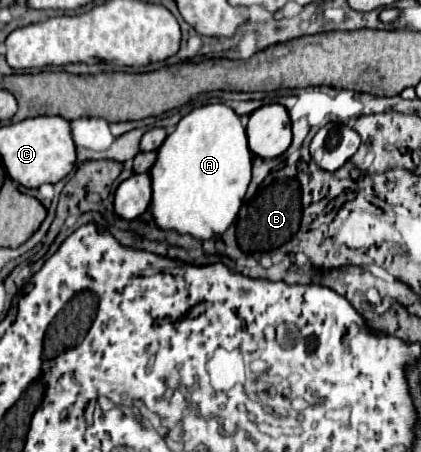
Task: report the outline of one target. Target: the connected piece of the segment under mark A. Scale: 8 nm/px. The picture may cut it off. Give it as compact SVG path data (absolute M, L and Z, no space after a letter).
M208 104L188 112L172 134L166 136L164 144L156 152L156 162L150 170L152 180L152 202L150 212L154 222L162 230L174 230L178 234L190 234L196 240L210 240L224 234L234 222L246 188L252 178L252 154L246 144L246 130L240 116L226 104Z

